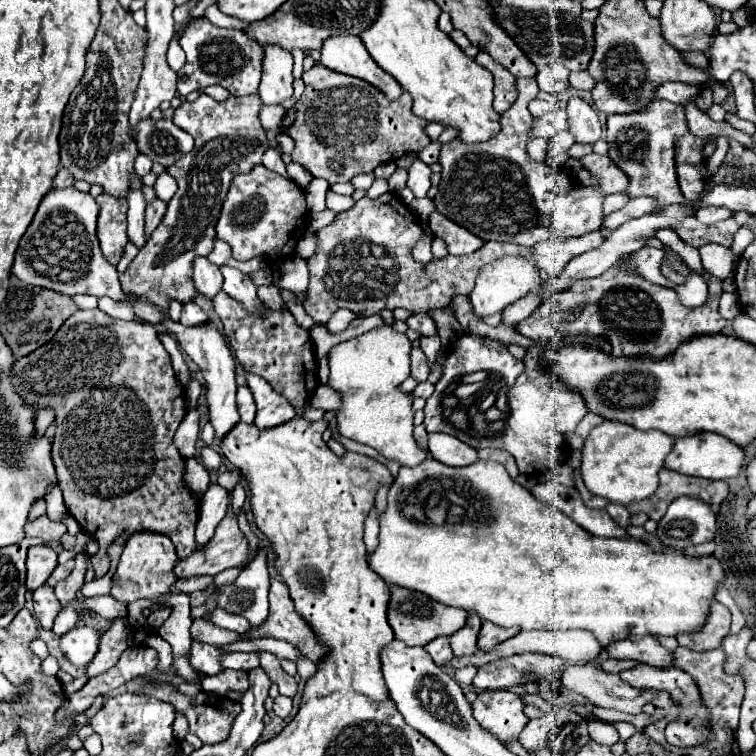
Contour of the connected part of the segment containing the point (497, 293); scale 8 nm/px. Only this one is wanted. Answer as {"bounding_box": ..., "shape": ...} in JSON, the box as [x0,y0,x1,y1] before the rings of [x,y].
{"bounding_box":[470,256,542,318],"shape":[[[504,256],[504,258],[498,258],[486,266],[482,266],[478,278],[476,278],[476,286],[470,294],[470,300],[472,300],[472,308],[476,312],[476,316],[484,318],[484,316],[490,316],[494,312],[502,312],[506,306],[510,306],[512,302],[520,300],[522,296],[526,296],[528,292],[536,290],[542,282],[542,276],[540,276],[540,270],[536,268],[536,264],[528,258],[522,258],[522,256]]]}

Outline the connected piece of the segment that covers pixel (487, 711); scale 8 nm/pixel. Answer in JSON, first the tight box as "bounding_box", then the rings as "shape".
{"bounding_box":[472,690,528,744],"shape":[[[510,690],[478,692],[472,710],[476,720],[504,744],[518,740],[520,730],[528,724],[522,698]]]}

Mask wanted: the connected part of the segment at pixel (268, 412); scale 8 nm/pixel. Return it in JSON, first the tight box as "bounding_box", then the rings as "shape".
{"bounding_box":[246,374,296,430],"shape":[[[246,374],[246,378],[248,378],[248,388],[252,390],[256,406],[258,406],[254,424],[260,430],[276,428],[296,416],[294,406],[286,398],[282,398],[282,394],[276,394],[272,390],[272,386],[268,386],[268,382],[264,382],[264,378],[256,378],[250,374]]]}

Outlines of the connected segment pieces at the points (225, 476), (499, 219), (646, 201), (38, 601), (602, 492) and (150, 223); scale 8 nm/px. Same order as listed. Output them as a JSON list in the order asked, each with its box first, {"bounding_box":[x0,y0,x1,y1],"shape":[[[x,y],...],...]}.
[{"bounding_box":[218,470,243,491],"shape":[[[238,470],[225,471],[218,477],[218,484],[231,491],[241,481],[243,475]]]},{"bounding_box":[436,78,602,246],"shape":[[[518,78],[518,98],[510,110],[502,114],[502,130],[496,138],[476,146],[464,146],[460,140],[452,140],[442,144],[440,164],[442,164],[442,180],[436,194],[436,210],[470,230],[484,242],[516,242],[520,246],[534,246],[544,240],[554,238],[578,238],[590,234],[602,224],[602,200],[592,186],[576,186],[576,182],[562,170],[552,170],[546,162],[534,162],[526,154],[526,142],[530,140],[532,114],[528,112],[528,102],[538,94],[538,86],[534,78]]]},{"bounding_box":[602,197,656,236],"shape":[[[638,197],[634,198],[634,200],[630,200],[624,208],[616,210],[614,214],[610,214],[610,216],[606,218],[608,228],[602,230],[602,236],[608,236],[608,232],[610,232],[612,228],[618,228],[622,222],[626,222],[626,220],[630,220],[630,218],[638,218],[638,216],[644,216],[644,214],[650,213],[650,210],[654,210],[656,206],[656,200],[651,197]]]},{"bounding_box":[32,584,60,630],"shape":[[[44,584],[40,590],[34,590],[32,594],[34,602],[34,614],[44,630],[52,630],[52,624],[60,612],[60,602],[56,602],[56,596],[52,594],[52,588]]]},{"bounding_box":[582,420,674,504],"shape":[[[604,420],[592,428],[582,448],[582,478],[586,488],[614,504],[640,502],[652,496],[658,488],[658,470],[664,466],[664,458],[674,448],[674,438],[660,430],[638,430],[624,422]]]},{"bounding_box":[146,198,166,236],"shape":[[[160,198],[154,200],[154,202],[146,208],[146,230],[148,230],[148,236],[158,228],[158,224],[160,224],[162,218],[164,218],[164,212],[166,212],[166,202],[162,202]]]}]

